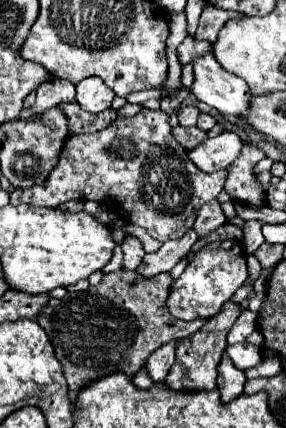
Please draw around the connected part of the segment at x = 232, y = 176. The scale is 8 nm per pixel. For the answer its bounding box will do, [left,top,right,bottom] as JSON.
[225,146,265,206]

